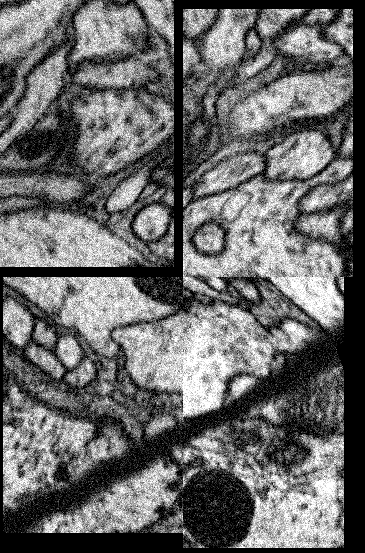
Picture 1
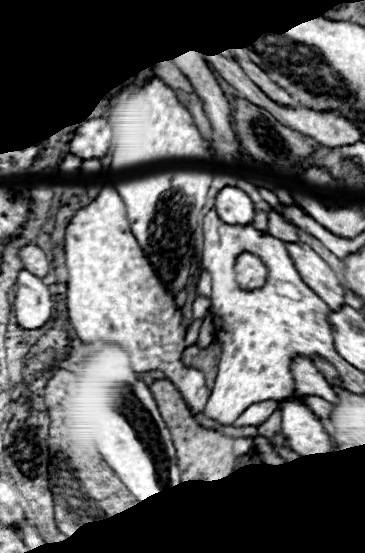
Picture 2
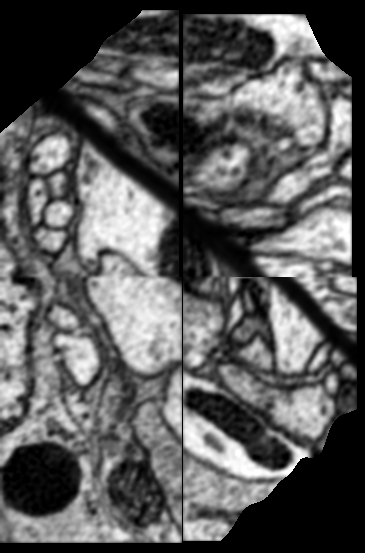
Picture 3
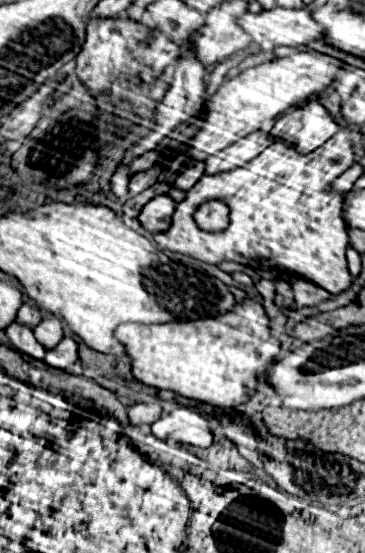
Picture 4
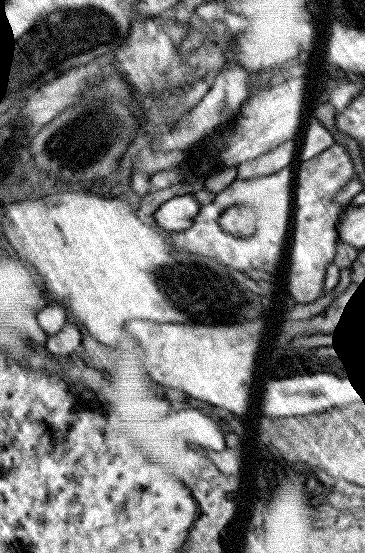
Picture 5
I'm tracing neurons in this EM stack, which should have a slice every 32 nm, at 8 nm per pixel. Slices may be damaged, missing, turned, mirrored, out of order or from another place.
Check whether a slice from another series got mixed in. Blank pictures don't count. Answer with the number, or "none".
none

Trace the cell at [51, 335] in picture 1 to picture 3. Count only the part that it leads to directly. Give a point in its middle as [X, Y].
[57, 189]

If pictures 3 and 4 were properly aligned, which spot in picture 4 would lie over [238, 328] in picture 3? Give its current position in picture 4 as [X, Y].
[275, 297]

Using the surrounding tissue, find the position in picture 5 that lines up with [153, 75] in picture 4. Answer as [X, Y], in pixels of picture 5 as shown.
[196, 76]

